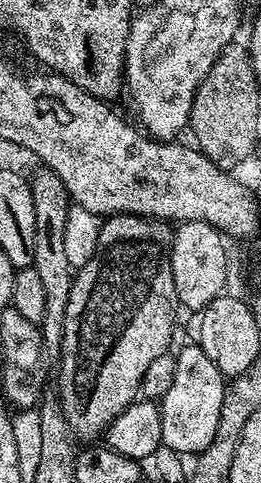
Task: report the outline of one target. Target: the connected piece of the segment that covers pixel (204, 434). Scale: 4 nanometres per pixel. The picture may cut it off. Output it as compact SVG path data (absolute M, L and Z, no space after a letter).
M192 342L184 345L175 356L176 373L173 374L173 382L159 404L161 438L163 446L171 447L176 454L198 454L205 450L205 446L209 446L209 442L213 442L213 434L217 434L217 422L221 422L225 377L199 345Z

